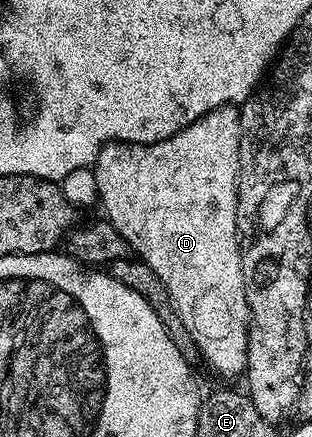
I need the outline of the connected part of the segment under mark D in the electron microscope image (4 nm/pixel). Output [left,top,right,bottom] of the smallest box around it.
[94,106,248,379]

